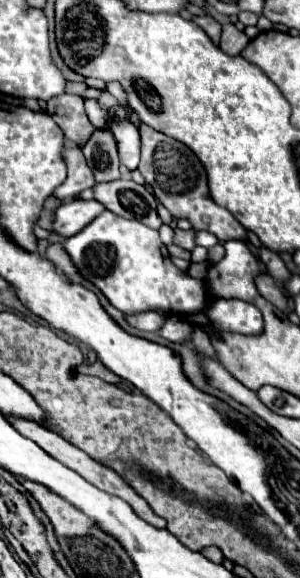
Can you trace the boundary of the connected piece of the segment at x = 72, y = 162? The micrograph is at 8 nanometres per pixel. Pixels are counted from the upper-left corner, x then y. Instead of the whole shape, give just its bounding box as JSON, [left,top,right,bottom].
[53,147,95,199]

